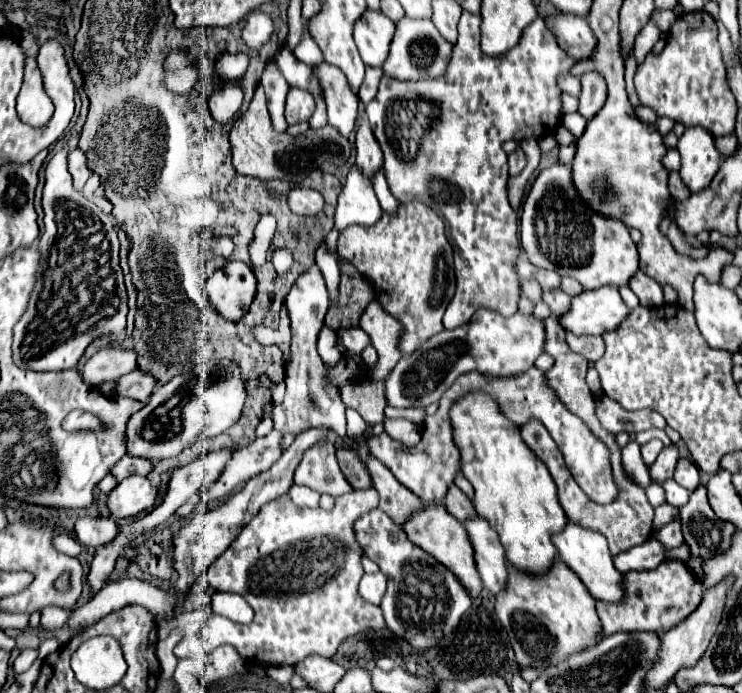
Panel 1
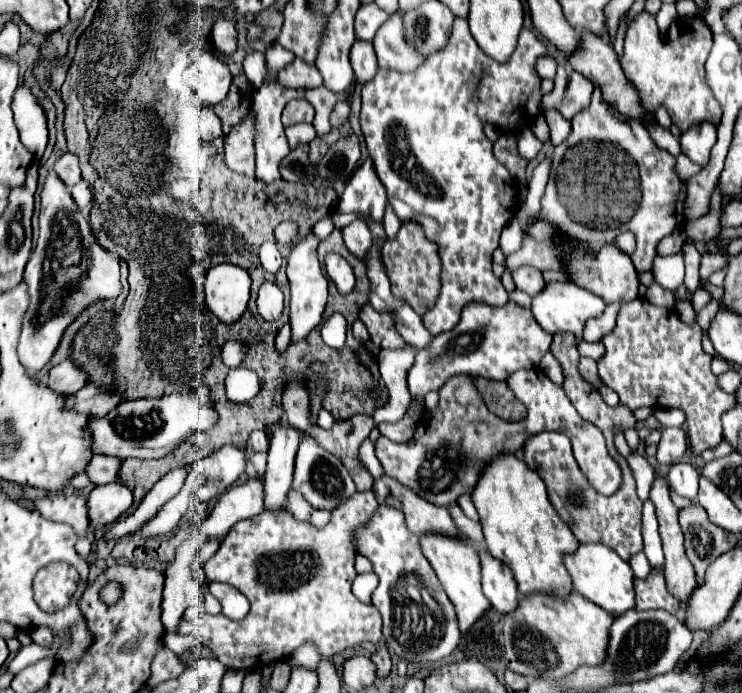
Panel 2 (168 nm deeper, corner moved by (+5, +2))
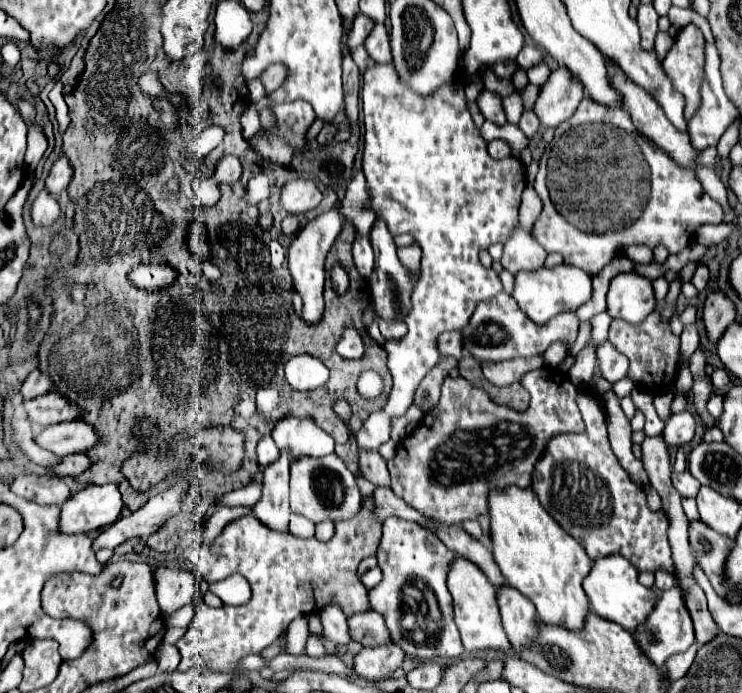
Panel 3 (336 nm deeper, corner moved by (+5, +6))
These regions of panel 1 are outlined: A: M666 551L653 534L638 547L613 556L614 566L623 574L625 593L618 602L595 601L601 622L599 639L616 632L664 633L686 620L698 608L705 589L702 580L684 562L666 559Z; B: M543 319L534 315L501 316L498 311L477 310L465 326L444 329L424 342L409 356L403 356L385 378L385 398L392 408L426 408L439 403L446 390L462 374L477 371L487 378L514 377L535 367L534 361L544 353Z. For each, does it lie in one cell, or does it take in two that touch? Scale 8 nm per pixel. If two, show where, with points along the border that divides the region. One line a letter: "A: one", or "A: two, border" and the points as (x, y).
A: two, border (665, 559), (652, 568), (633, 569), (623, 574)
B: one

